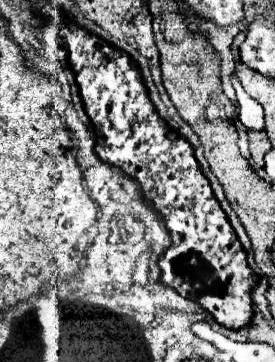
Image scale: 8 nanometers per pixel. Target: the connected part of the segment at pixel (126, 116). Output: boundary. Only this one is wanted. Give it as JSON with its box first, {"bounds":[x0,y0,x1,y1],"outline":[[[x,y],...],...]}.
{"bounds":[60,23,258,329],"outline":[[[72,23],[60,25],[60,41],[68,49],[70,67],[76,75],[76,83],[80,87],[80,97],[84,101],[84,109],[92,121],[92,129],[96,133],[96,155],[114,167],[120,167],[128,177],[136,179],[142,187],[144,197],[152,203],[152,207],[162,215],[164,225],[170,233],[172,245],[168,251],[160,257],[158,267],[162,271],[160,281],[166,287],[172,287],[182,297],[196,301],[200,307],[204,307],[212,317],[230,327],[230,329],[242,329],[250,325],[254,309],[252,309],[252,289],[258,283],[256,273],[250,269],[246,261],[246,251],[240,245],[226,213],[222,211],[218,199],[212,193],[212,187],[208,179],[204,177],[192,145],[178,133],[172,133],[168,123],[156,113],[146,85],[142,81],[142,75],[136,67],[136,63],[124,53],[102,41],[100,37],[94,37],[86,29],[78,29]]]}

